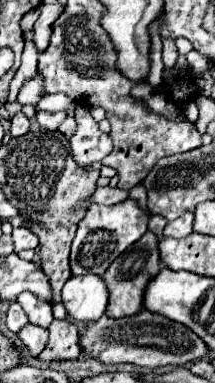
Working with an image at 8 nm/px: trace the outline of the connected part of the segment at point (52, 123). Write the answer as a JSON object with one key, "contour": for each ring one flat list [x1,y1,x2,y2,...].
{"contour":[[40,111,40,113,36,115,36,121,40,123,40,127,44,127,44,129,48,129,48,131,56,131,64,119,66,119,66,113,64,113,64,111,60,111,60,113,56,113,56,115,42,113,42,111]]}

